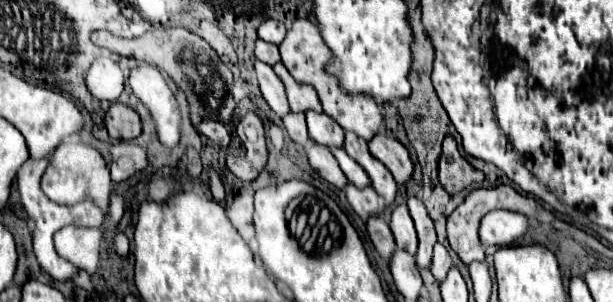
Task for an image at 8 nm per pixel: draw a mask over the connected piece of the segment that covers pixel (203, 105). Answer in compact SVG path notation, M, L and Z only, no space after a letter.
M156 29L144 33L138 39L120 39L108 31L98 30L92 33L91 39L93 43L100 43L100 47L110 49L118 55L134 57L138 61L148 61L164 69L172 77L172 81L186 93L190 103L190 119L194 127L198 127L202 121L208 119L218 119L222 123L230 123L234 119L236 103L228 89L228 83L232 83L232 73L202 37L186 29Z

